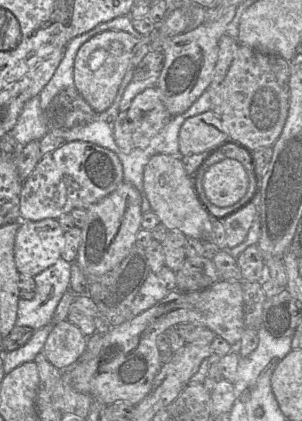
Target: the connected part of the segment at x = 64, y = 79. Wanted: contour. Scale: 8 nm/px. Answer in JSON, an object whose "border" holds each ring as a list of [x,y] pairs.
{"border":[[[81,34],[67,44],[64,56],[54,75],[39,94],[40,107],[44,112],[58,93],[75,87],[73,79],[75,57],[80,47],[86,42],[85,35]]]}

